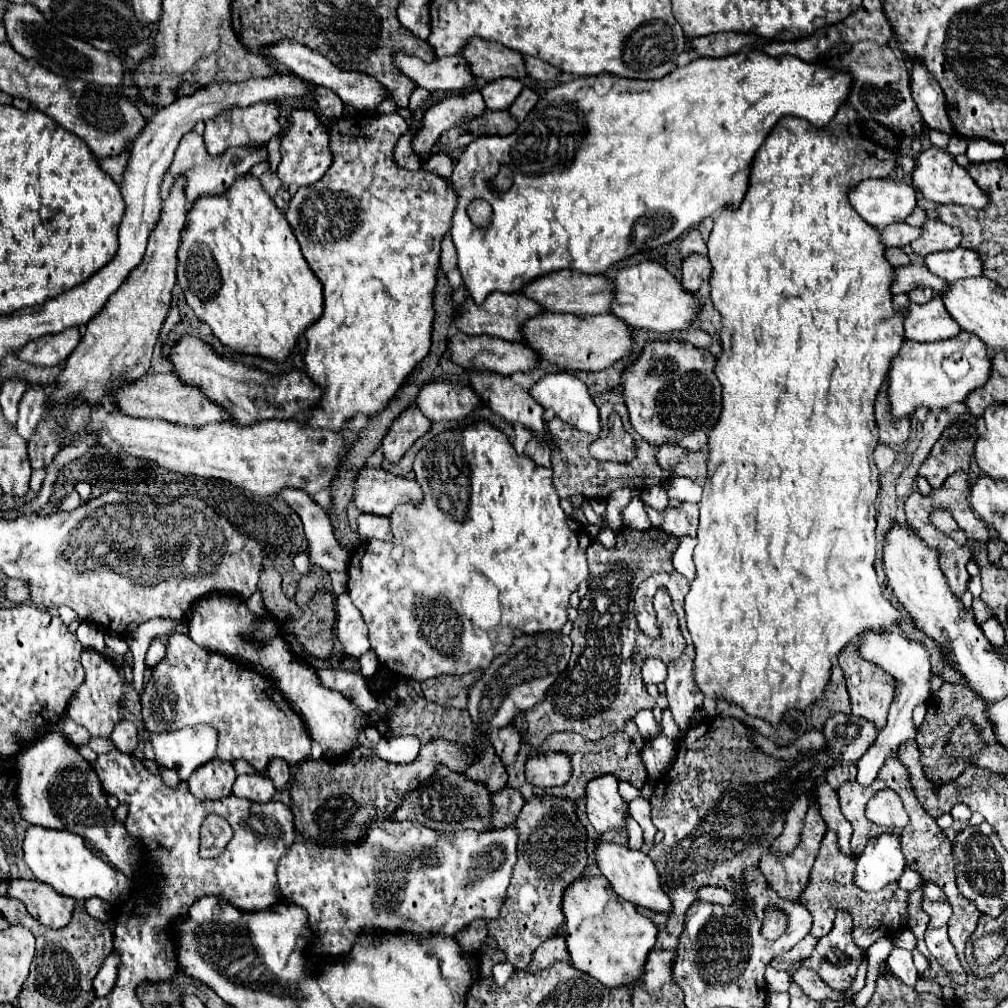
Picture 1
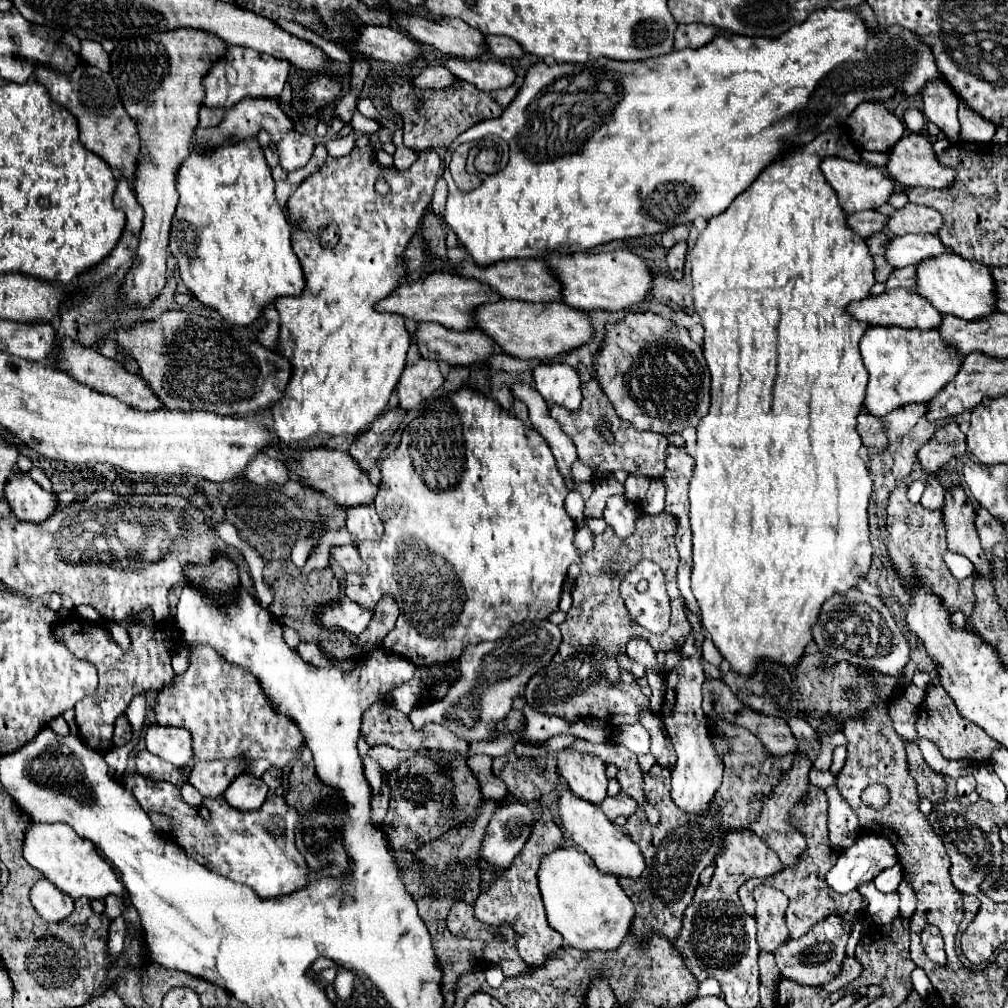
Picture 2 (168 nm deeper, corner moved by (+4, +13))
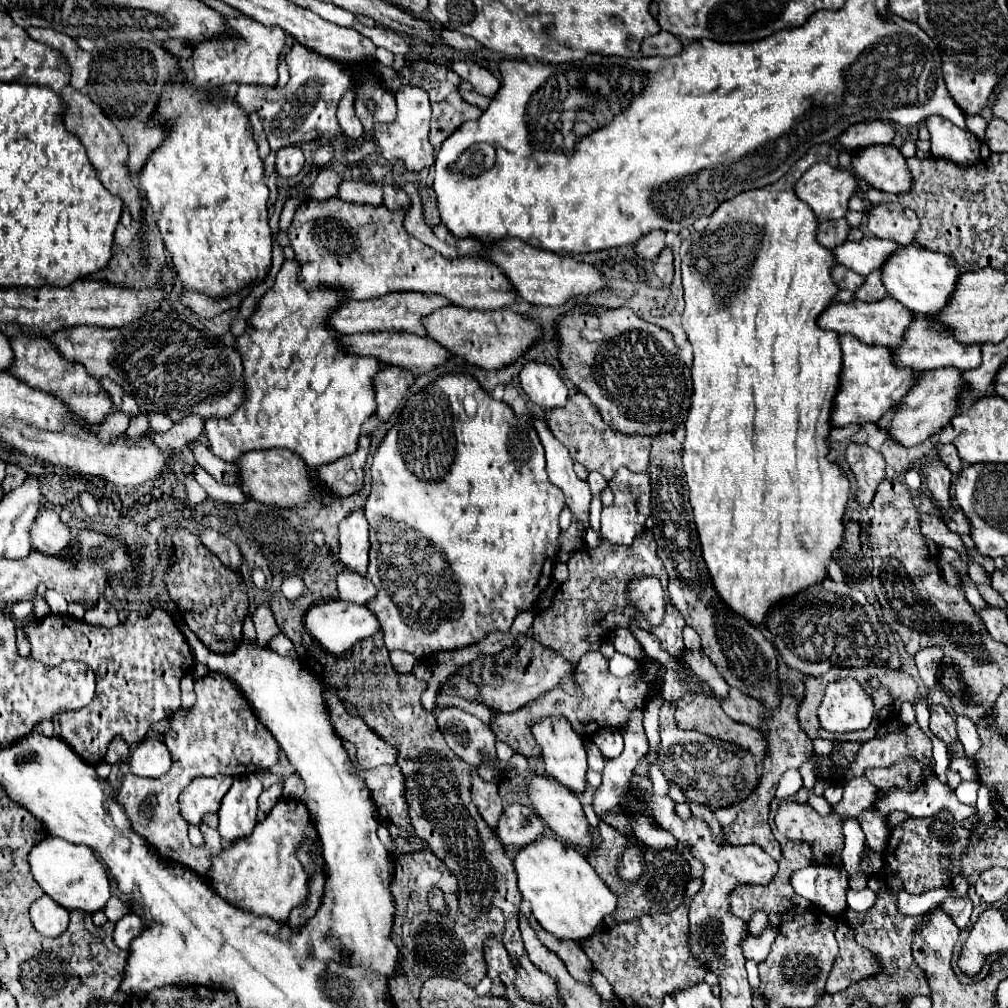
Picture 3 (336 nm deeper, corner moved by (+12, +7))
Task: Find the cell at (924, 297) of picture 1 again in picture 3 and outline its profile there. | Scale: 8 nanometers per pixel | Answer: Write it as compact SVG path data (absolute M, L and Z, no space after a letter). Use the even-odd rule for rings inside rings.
M873 271L865 277L865 283L855 291L855 297L859 301L881 301L885 297L885 287L881 283L881 271Z

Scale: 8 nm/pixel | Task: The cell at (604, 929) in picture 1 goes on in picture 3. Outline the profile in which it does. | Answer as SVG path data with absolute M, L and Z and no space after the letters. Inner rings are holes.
M545 837L523 847L517 851L513 867L517 873L519 893L531 903L535 919L547 933L559 939L587 939L595 927L601 925L603 917L615 911L617 897L587 863L585 855L571 845L563 845L559 839Z

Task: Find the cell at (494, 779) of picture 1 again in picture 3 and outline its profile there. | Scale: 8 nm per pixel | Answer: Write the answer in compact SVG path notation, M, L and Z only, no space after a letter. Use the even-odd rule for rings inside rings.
M477 773L473 775L473 789L471 789L471 799L477 805L481 817L489 827L497 827L499 815L503 813L501 797L497 793L497 783L487 783L483 781Z

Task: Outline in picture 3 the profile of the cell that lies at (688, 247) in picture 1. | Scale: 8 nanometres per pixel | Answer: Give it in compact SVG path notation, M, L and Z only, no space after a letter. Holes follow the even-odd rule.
M649 231L647 235L643 235L643 237L635 243L635 253L637 253L639 257L643 257L643 259L655 261L657 255L665 249L663 237L665 237L663 231Z

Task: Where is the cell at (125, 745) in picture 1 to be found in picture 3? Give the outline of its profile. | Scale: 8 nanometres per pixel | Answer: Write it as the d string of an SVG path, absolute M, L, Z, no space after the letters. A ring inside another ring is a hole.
M115 737L115 739L109 743L105 761L107 761L109 765L115 765L115 763L121 763L121 761L127 761L127 757L129 757L129 745L127 745L121 737Z

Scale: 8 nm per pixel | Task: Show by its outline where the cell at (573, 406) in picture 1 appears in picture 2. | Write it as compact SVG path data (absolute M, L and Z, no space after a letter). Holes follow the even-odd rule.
M561 361L555 363L541 363L533 371L535 389L545 397L545 401L553 401L565 409L579 409L583 395L581 395L581 381L577 371Z

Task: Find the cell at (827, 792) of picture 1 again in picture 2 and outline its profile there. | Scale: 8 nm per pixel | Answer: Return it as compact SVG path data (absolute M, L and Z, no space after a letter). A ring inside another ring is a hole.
M835 785L825 789L827 801L829 801L829 839L831 845L839 849L847 849L855 843L855 833L859 835L859 821L849 803L839 795L839 789Z

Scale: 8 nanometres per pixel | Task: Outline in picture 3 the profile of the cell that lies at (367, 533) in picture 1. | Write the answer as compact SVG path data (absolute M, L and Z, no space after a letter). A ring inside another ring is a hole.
M355 511L345 517L339 525L339 561L359 575L367 573L367 551L369 551L369 525L363 511Z

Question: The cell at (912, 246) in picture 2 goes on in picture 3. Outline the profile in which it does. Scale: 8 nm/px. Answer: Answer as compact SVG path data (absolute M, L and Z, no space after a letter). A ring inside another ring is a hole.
M865 235L857 243L845 241L839 247L833 247L831 253L835 255L837 265L843 265L859 275L869 275L871 271L881 269L885 259L899 247L901 245L897 245L891 239L879 239L879 237Z

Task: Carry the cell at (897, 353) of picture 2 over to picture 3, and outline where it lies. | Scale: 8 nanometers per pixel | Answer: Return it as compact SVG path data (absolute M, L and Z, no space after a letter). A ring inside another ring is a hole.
M839 335L843 367L839 373L839 391L835 393L835 407L831 407L831 425L863 425L877 421L885 411L895 407L899 399L913 387L915 371L899 369L893 365L893 355L889 347L865 345L853 335Z

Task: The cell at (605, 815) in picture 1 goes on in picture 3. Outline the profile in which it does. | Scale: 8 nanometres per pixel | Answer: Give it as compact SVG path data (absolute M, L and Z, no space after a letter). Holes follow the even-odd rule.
M545 717L533 725L533 737L541 747L541 755L545 761L545 771L549 777L555 777L561 785L565 785L571 791L583 791L585 789L585 771L587 771L587 757L583 739L575 733L571 723L563 717Z

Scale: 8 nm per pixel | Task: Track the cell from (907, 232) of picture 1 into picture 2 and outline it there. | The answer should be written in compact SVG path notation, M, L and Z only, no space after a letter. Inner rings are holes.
M861 211L847 217L847 225L861 237L871 237L887 227L887 215L877 211Z

